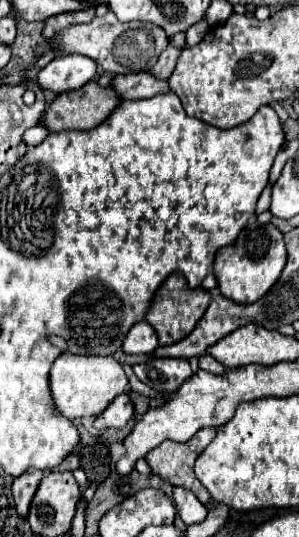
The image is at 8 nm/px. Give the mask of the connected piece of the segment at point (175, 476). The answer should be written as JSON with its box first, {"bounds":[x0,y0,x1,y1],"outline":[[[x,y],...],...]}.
{"bounds":[147,429,215,505],"outline":[[[201,429],[187,443],[161,443],[147,453],[147,463],[155,475],[171,483],[173,487],[185,487],[195,493],[195,497],[207,505],[211,501],[209,491],[193,475],[193,463],[199,453],[213,441],[215,429]]]}

